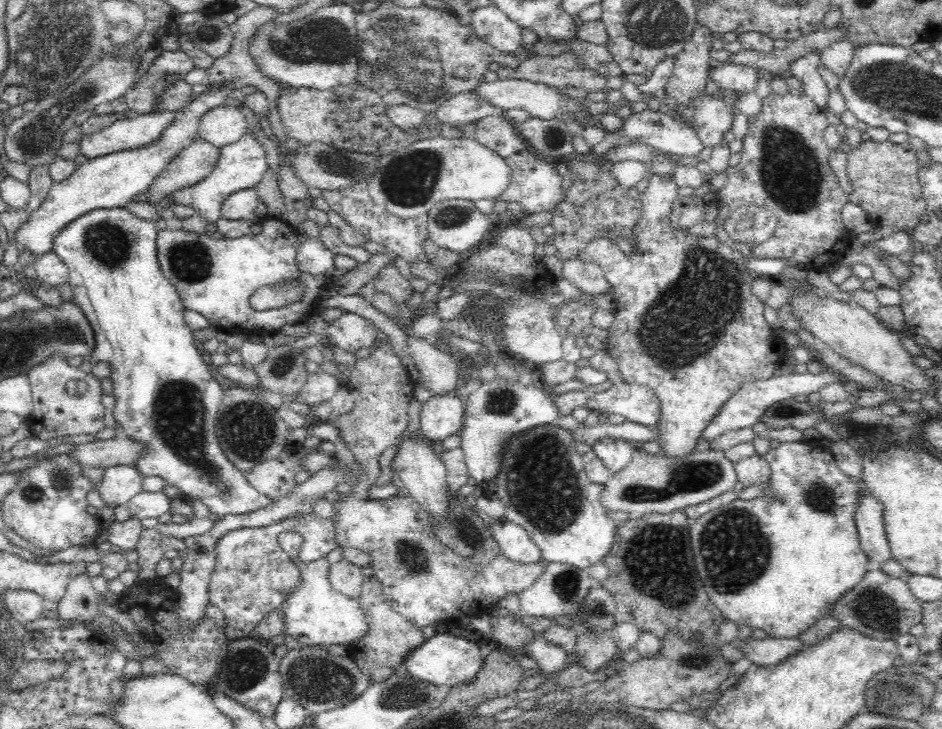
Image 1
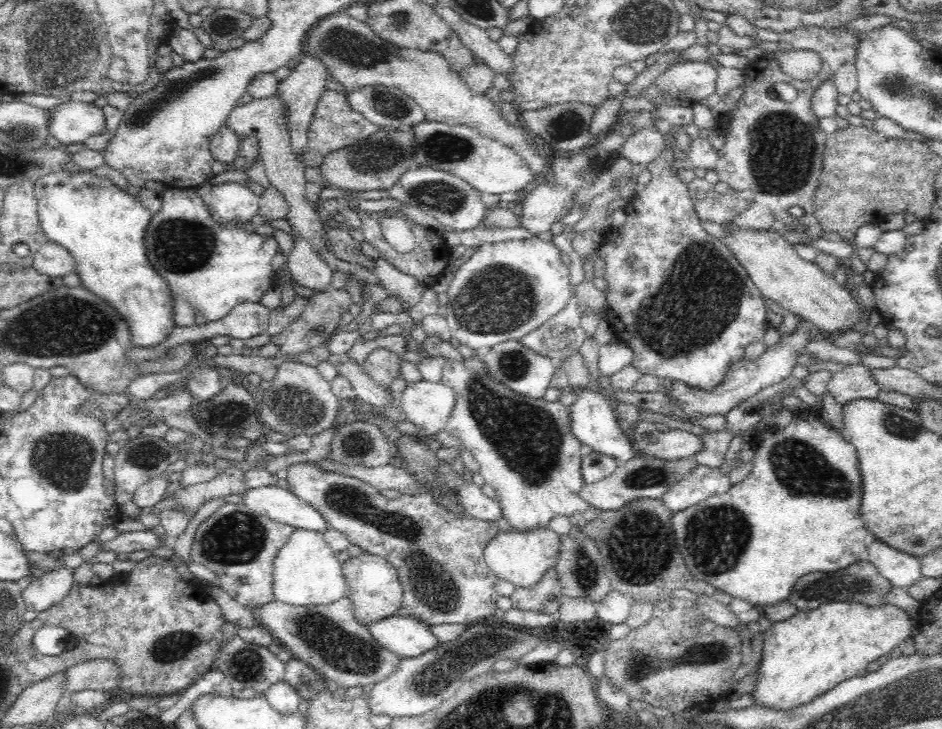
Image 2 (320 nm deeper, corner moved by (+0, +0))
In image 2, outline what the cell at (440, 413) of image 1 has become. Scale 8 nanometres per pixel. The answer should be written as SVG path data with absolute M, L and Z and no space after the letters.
M424 379L408 382L396 396L405 420L420 428L416 437L427 440L444 430L456 401L452 388Z

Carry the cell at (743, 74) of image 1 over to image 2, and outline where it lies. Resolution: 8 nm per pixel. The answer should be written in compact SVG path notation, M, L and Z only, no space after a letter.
M706 61L673 62L636 96L659 105L692 107L715 92L717 70Z

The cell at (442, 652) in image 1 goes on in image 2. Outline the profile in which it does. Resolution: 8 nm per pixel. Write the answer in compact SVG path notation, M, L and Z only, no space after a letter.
M396 614L367 627L384 648L395 652L401 659L432 650L439 642L430 631L430 625L413 617Z

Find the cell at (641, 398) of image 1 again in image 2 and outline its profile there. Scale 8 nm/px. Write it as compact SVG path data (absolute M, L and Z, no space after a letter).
M796 315L796 317L798 318L798 325L794 332L782 335L780 340L774 346L767 348L760 358L756 358L752 362L746 362L746 360L734 362L718 387L710 391L704 391L679 381L672 381L672 390L668 394L676 402L672 419L686 421L687 418L701 417L708 414L720 414L724 417L741 403L746 403L751 399L754 400L754 395L760 392L762 388L782 383L791 375L795 365L798 365L798 357L807 352L806 345L811 341L811 325L807 320L803 320L801 316Z

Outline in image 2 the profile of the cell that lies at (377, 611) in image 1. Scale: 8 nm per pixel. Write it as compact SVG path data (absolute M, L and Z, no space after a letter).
M363 552L350 557L342 563L342 573L346 579L346 595L353 606L354 618L360 625L368 626L372 622L398 613L402 606L402 587L397 570L391 562L381 556Z

